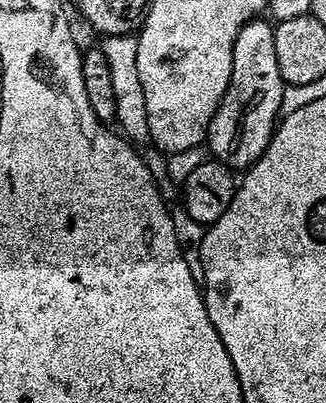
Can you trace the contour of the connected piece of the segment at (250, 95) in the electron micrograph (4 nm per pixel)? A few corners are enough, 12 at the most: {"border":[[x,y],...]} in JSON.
{"border":[[249,20],[205,147],[235,173],[263,156],[285,84],[274,26]]}

